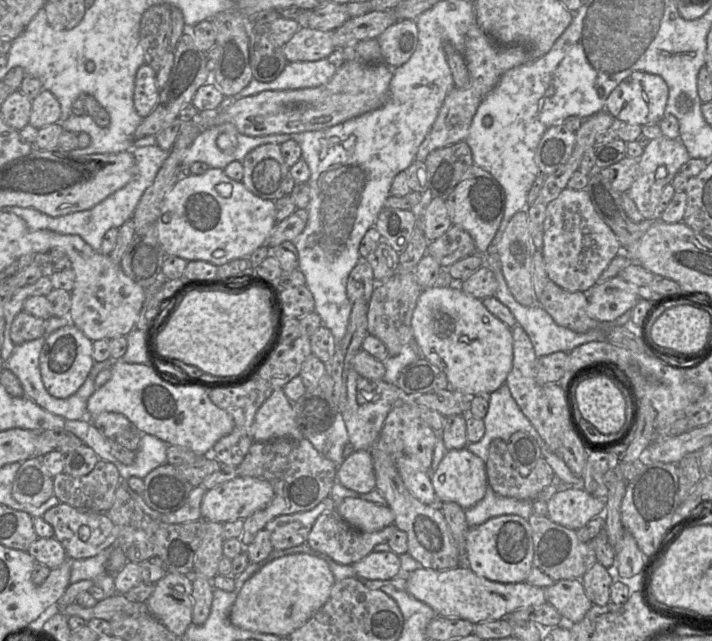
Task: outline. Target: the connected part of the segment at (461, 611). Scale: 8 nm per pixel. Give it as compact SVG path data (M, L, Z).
M466 564L443 571L420 568L408 575L406 590L414 598L430 606L436 616L461 618L473 624L499 620L522 607L547 602L545 588L533 586L526 581L517 583L491 581L476 575Z

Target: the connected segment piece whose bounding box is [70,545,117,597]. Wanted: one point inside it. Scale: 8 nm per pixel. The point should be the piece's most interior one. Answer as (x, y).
(94, 568)

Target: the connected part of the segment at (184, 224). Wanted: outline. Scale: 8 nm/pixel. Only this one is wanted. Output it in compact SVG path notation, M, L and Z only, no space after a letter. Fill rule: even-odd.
M209 168L201 175L184 173L166 195L155 223L159 242L167 256L177 256L187 262L205 261L218 267L235 259L249 257L267 243L276 224L275 201L254 195L242 181L229 178L219 168Z

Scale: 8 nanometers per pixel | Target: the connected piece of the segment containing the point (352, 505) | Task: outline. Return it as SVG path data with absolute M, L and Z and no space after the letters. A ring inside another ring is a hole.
M346 498L336 512L352 527L363 532L377 532L394 524L395 515L388 506L359 498Z

